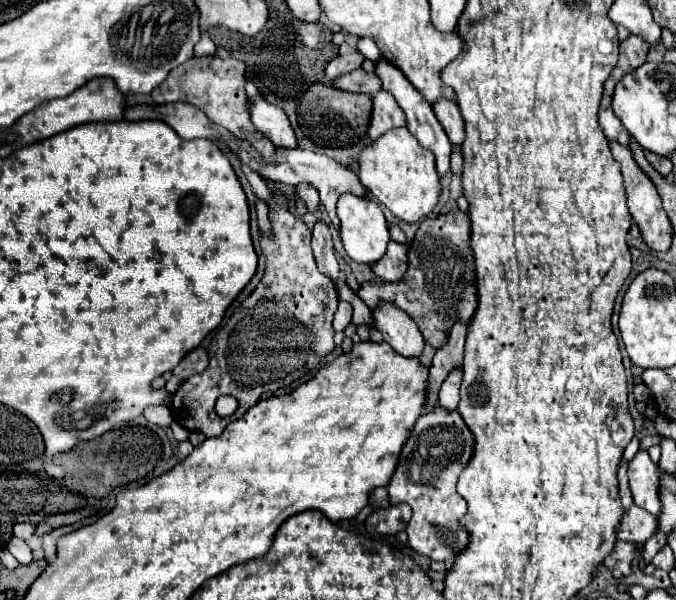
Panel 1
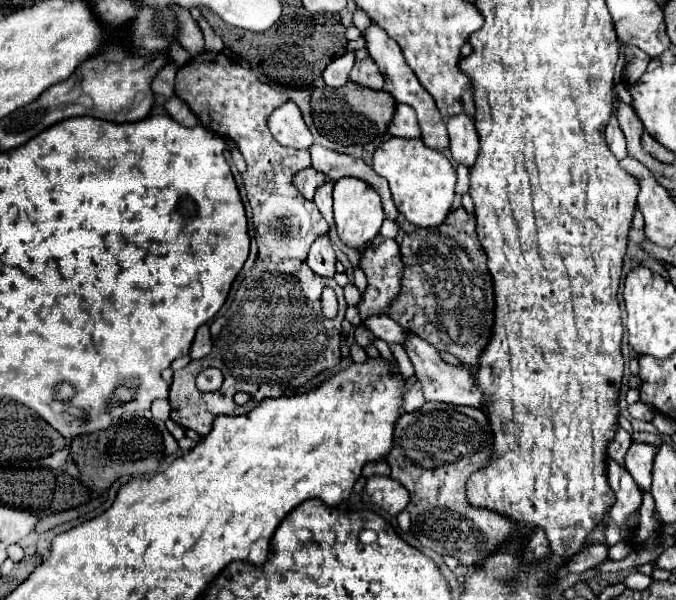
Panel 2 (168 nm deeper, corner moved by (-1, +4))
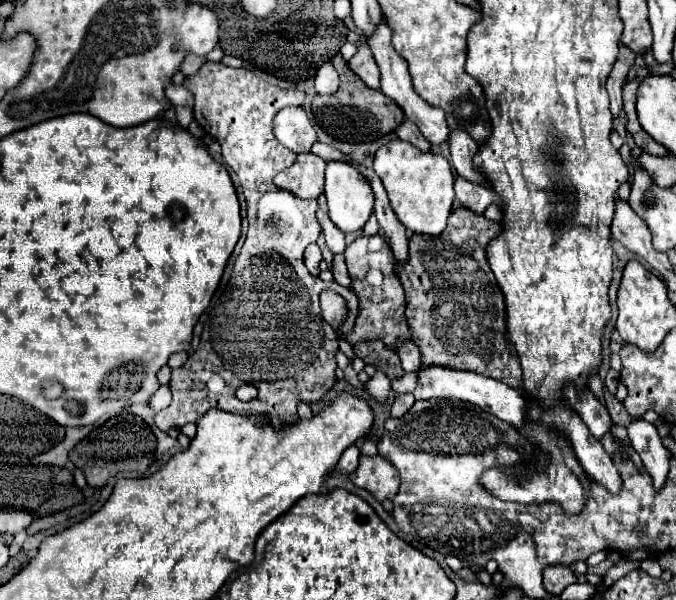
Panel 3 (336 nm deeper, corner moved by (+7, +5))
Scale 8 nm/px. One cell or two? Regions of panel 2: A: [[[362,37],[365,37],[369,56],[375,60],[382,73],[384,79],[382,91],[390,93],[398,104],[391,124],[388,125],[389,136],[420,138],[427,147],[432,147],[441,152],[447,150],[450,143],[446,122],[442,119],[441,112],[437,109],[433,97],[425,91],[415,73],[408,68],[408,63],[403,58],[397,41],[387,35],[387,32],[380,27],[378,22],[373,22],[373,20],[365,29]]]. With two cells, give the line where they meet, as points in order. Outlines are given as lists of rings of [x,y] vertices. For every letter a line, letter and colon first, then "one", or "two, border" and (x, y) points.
A: two, border (398, 104), (400, 102), (405, 103), (414, 111), (421, 133), (420, 137)

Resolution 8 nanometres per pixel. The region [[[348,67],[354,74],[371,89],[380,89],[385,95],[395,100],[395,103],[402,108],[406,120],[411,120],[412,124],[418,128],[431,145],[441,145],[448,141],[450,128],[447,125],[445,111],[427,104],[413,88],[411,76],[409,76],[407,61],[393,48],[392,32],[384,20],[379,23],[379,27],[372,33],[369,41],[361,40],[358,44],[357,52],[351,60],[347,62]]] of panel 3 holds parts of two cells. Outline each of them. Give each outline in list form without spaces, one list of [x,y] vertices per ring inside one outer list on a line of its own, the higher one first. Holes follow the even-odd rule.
[[[384,20],[379,23],[379,27],[372,33],[367,43],[373,52],[375,63],[379,66],[380,90],[389,96],[389,98],[395,100],[395,103],[402,108],[405,119],[411,120],[412,124],[415,124],[415,127],[418,128],[421,135],[428,140],[428,143],[431,143],[431,145],[441,145],[443,142],[448,141],[450,128],[447,125],[445,111],[427,104],[427,102],[415,92],[411,76],[409,76],[407,61],[393,48],[392,32]]]
[[[366,41],[359,42],[357,52],[347,64],[349,69],[358,75],[367,87],[380,89],[379,66],[375,63],[373,52]]]

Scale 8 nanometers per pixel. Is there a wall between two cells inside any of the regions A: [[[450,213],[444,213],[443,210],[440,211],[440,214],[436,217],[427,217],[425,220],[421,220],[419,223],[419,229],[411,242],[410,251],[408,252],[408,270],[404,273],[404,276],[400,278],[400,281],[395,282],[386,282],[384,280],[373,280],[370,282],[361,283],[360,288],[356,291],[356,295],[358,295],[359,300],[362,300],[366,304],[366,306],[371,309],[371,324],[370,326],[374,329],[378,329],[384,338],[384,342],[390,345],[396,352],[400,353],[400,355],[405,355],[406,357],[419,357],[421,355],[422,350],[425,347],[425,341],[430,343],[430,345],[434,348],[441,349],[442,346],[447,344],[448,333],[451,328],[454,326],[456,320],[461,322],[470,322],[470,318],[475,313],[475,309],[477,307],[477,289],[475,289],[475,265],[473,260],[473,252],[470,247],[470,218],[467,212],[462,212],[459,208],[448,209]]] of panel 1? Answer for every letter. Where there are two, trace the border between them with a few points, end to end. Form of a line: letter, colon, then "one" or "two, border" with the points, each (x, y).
A: two, border (371, 309), (383, 299), (399, 306), (413, 320), (425, 340)

